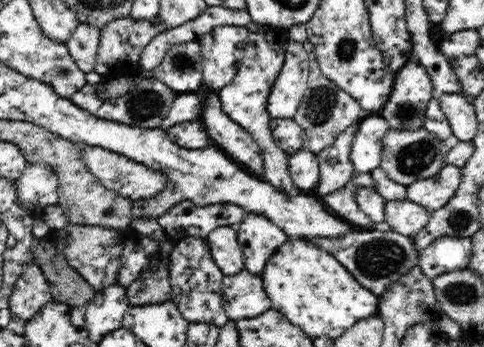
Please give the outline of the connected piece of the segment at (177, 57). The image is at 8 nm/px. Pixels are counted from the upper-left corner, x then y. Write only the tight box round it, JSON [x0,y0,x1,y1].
[153,40,203,93]

